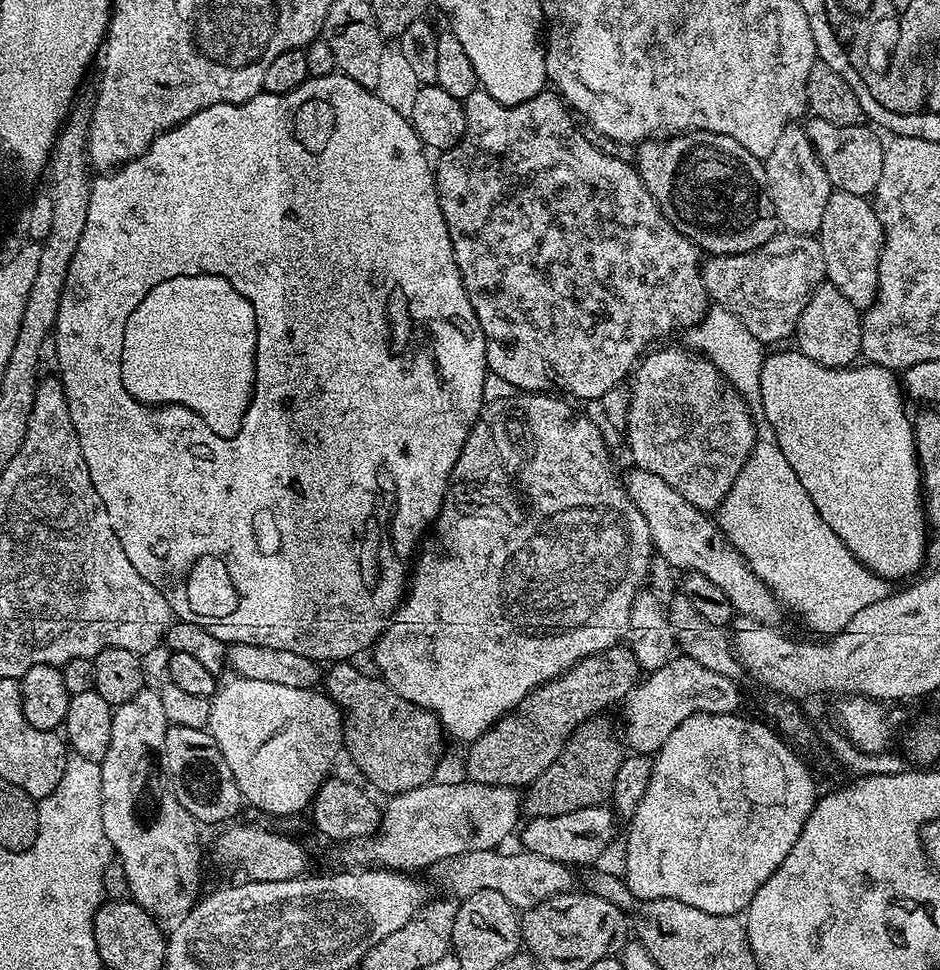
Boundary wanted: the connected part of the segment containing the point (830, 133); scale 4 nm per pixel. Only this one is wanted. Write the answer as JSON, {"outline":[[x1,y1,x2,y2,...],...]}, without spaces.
{"outline":[[812,116,809,121,809,124,806,124,808,137,833,189,846,194,871,197,878,186,878,178,882,178,885,150,882,140,880,144,879,138,871,132,873,129,864,124,834,126,834,122,826,122,817,116]]}

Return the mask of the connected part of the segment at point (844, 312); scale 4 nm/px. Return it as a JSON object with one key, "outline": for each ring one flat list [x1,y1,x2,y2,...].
{"outline":[[827,282,816,289,816,293,806,302,806,310,798,318,794,333,795,347,806,358,827,368,846,368,857,363,861,355,862,316,861,313,834,285]]}

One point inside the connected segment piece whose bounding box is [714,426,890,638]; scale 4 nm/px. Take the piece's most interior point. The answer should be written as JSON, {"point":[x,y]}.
{"point":[767,515]}

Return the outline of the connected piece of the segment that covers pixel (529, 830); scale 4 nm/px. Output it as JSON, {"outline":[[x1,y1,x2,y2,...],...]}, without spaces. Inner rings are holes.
{"outline":[[590,806,586,810,574,810,571,814,558,814,555,820,531,817,523,825,523,847,534,854,542,854,542,858,552,858,554,862,577,866,576,864,592,864,608,848,608,843,616,836,617,817,611,807],[556,836,556,844,560,852,552,850,552,839]]}

